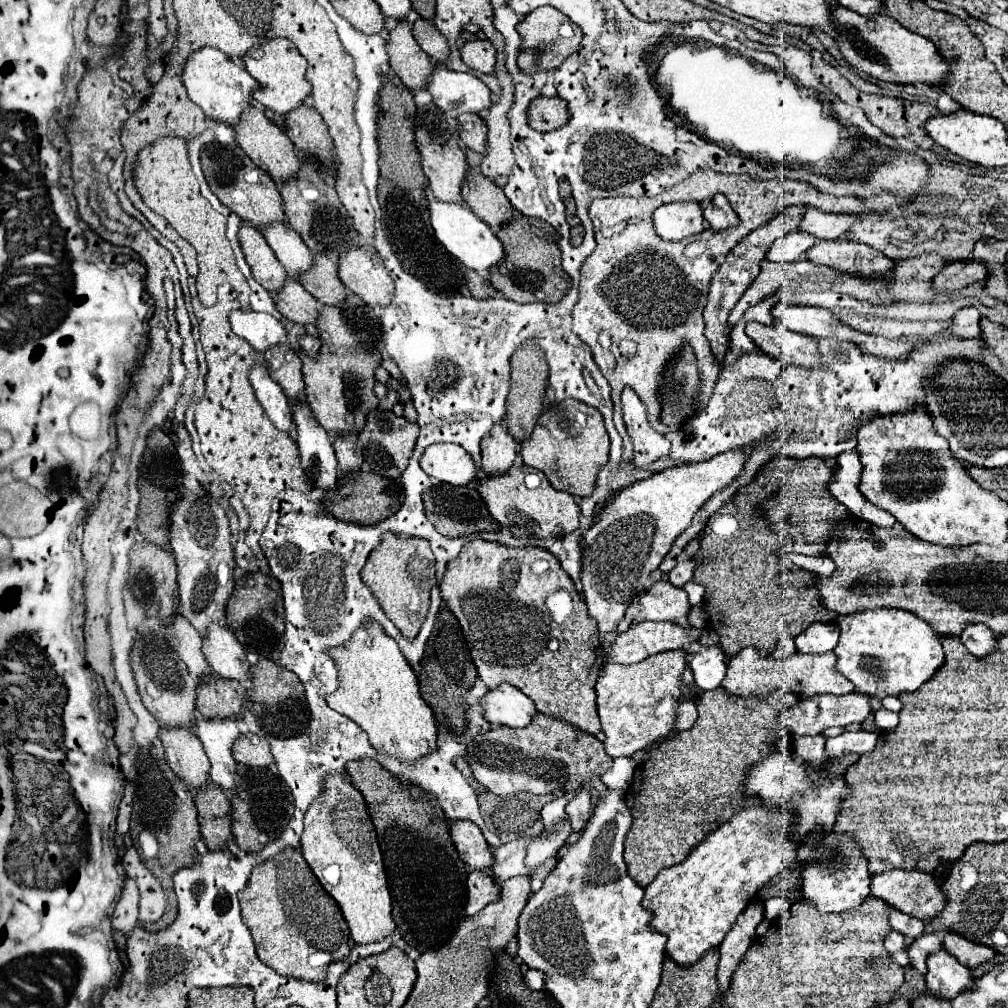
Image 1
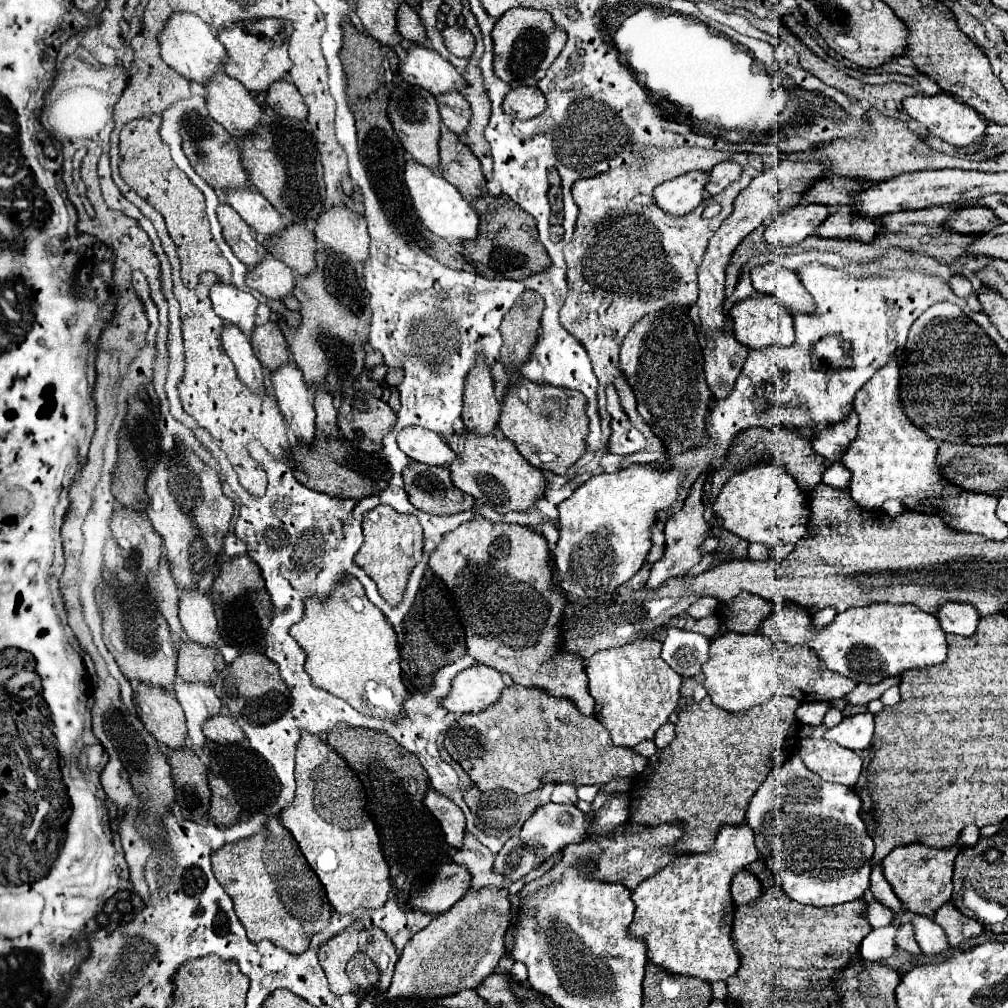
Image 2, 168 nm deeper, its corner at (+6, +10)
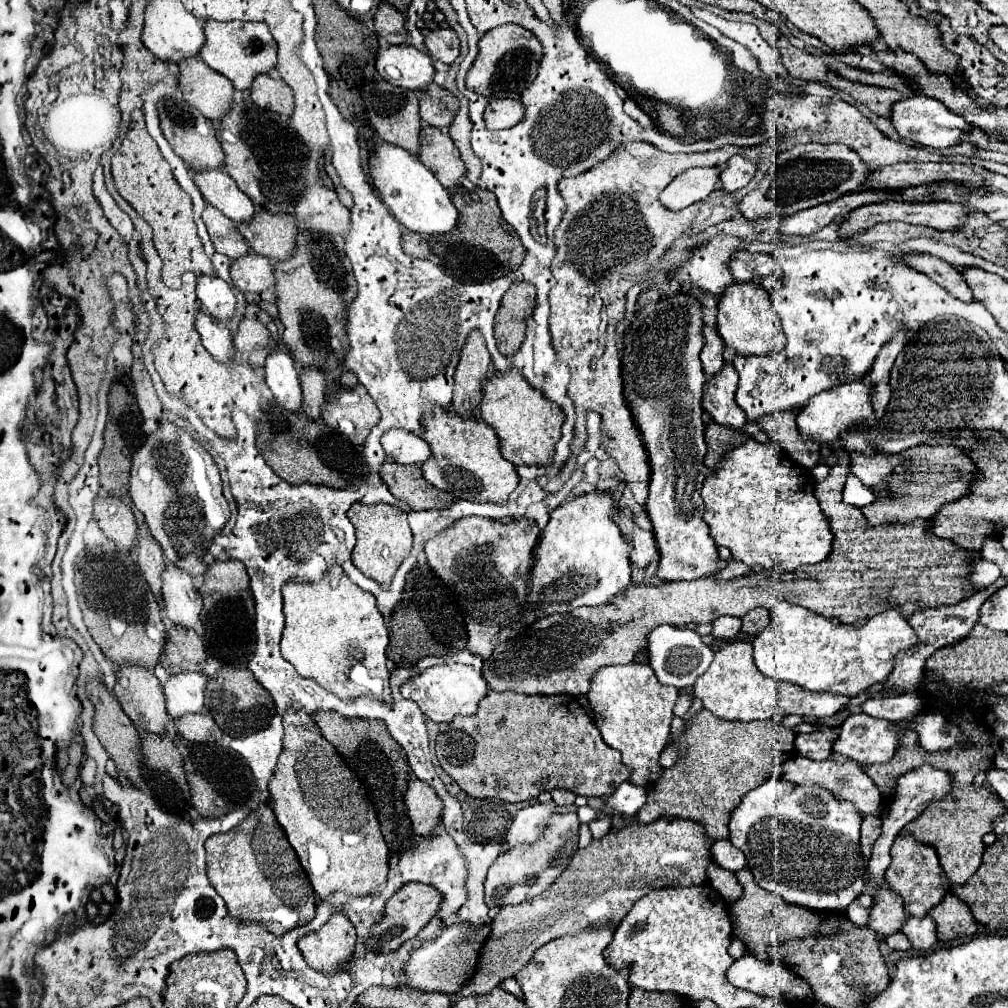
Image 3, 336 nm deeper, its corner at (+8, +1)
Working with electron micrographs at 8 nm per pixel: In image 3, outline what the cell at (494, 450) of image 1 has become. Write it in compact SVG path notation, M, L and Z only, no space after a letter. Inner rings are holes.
M472 331L462 347L460 361L454 373L454 411L462 417L472 417L472 411L478 409L482 397L482 383L490 367L490 353L486 349L484 337L480 331Z

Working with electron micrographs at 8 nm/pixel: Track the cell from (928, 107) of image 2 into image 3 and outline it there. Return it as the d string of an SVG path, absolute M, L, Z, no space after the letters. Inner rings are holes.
M912 95L908 99L894 103L892 125L900 133L900 137L910 139L910 141L924 145L924 147L932 147L932 149L952 147L964 135L970 133L970 125L964 121L964 117L946 109L946 105L942 101L936 101L936 99L930 99L930 97L924 97L924 95Z

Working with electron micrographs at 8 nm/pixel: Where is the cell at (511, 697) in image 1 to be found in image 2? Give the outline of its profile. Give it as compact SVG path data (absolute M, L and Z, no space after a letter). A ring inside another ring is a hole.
M474 664L454 678L452 692L442 700L442 706L456 714L480 712L498 702L504 688L506 680L498 670L484 664Z

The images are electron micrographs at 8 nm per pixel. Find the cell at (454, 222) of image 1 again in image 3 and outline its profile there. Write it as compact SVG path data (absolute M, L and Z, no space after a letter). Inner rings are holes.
M376 141L374 153L368 159L368 171L372 177L372 185L376 187L382 203L406 229L422 235L438 235L438 233L448 233L456 227L458 211L450 201L450 193L440 185L434 173L430 173L418 161L416 155L408 153L398 145Z

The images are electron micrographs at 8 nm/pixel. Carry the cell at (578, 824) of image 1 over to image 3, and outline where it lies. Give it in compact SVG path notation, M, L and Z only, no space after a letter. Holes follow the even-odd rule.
M554 789L554 791L550 791L552 793L552 799L556 801L556 805L572 805L574 803L574 799L576 799L576 795L572 793L572 791L568 791L568 789Z

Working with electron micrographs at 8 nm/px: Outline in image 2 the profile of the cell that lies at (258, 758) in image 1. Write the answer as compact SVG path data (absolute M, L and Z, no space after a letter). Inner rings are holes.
M216 716L214 720L208 720L204 732L212 742L218 742L218 744L236 744L246 738L236 718L230 718L230 716Z

